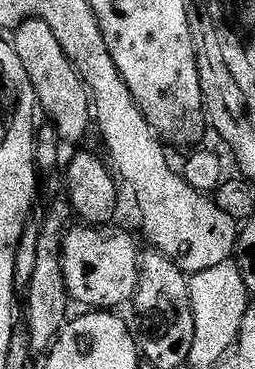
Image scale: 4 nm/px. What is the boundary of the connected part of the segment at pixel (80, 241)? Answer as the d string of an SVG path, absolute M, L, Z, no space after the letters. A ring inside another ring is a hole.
M78 224L67 229L62 239L62 271L66 291L82 308L97 308L110 312L114 306L122 306L133 299L138 291L138 260L140 249L126 230L117 230L117 225L87 226Z

